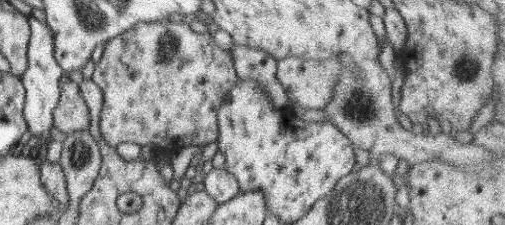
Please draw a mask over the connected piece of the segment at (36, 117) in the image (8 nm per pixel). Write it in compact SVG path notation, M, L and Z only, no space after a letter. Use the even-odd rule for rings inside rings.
M30 16L29 26L31 35L27 47L28 68L20 77L21 83L25 89L24 119L28 123L28 131L33 137L38 137L35 156L39 158L43 155L43 150L51 140L50 129L53 126L53 111L59 102L60 86L62 79L65 78L65 72L57 63L54 55L54 35L48 27L46 21L39 20Z

